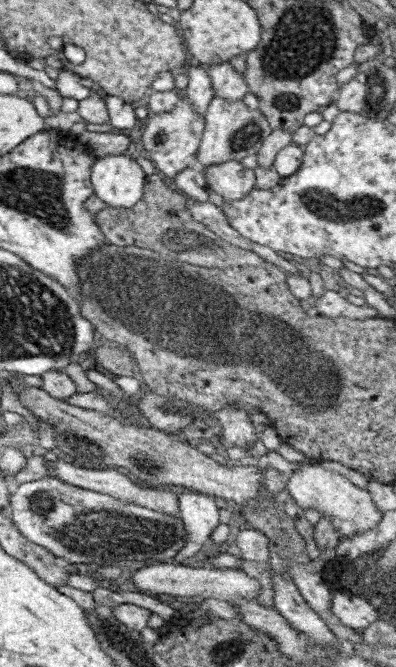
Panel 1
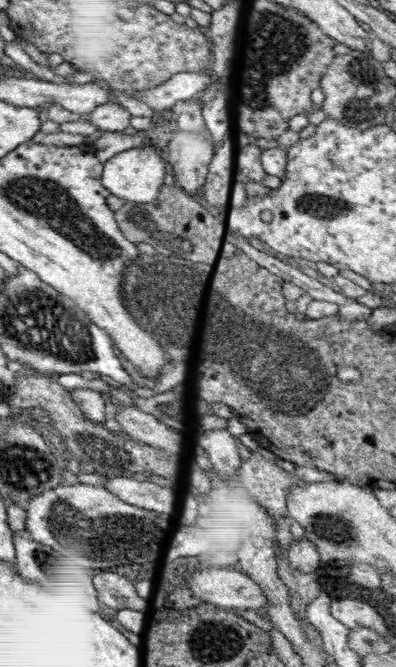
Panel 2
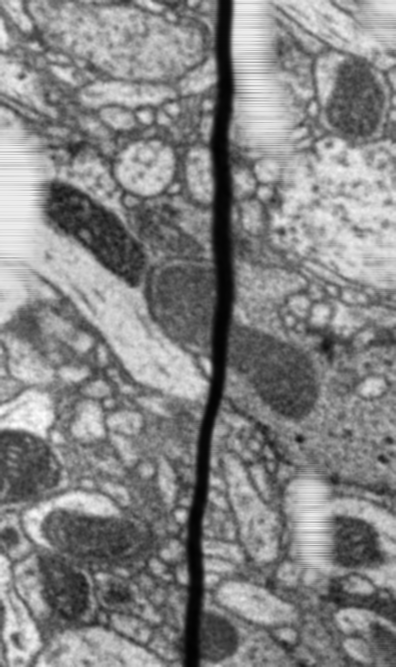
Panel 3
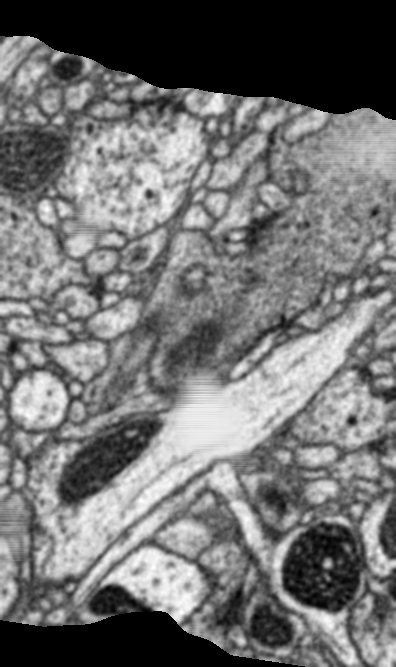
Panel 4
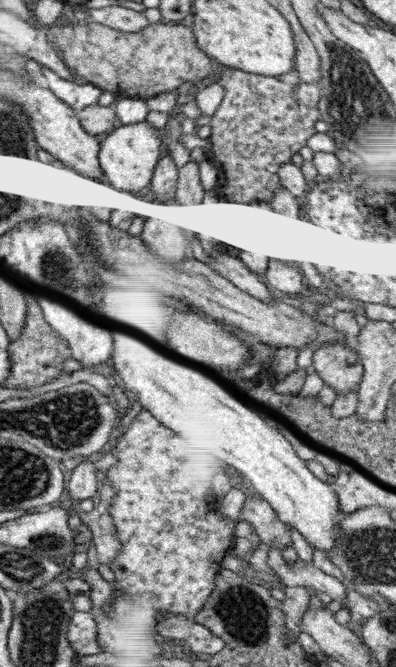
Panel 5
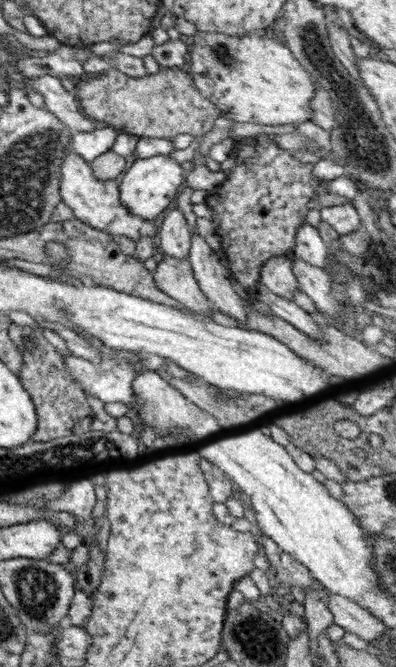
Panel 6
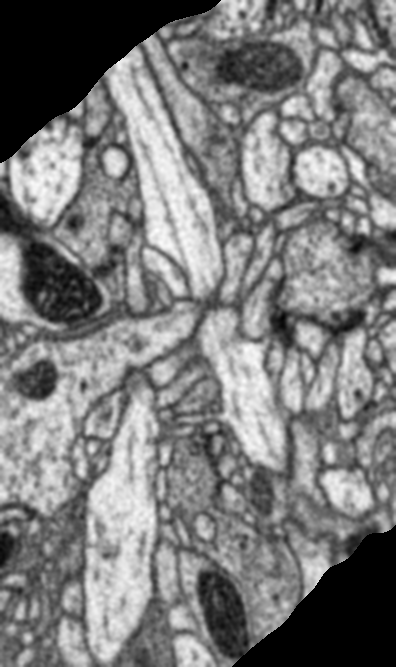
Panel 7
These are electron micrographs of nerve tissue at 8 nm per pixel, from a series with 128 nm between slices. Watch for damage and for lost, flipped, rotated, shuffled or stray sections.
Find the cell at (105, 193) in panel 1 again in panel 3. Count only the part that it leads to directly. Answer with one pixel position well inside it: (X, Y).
(145, 167)

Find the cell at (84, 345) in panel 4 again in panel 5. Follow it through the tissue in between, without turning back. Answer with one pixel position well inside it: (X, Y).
(164, 234)

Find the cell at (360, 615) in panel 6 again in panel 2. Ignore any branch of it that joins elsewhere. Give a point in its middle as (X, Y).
(182, 541)

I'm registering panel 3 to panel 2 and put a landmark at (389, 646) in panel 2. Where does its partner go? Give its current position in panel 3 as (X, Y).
(388, 648)

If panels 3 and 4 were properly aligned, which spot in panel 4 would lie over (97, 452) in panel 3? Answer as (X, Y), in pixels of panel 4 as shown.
(320, 489)

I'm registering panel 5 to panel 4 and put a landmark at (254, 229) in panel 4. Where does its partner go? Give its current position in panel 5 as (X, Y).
(322, 374)

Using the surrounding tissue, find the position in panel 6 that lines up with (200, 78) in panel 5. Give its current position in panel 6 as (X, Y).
(208, 126)

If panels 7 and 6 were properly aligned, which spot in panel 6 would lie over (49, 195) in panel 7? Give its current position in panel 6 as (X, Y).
(15, 421)

